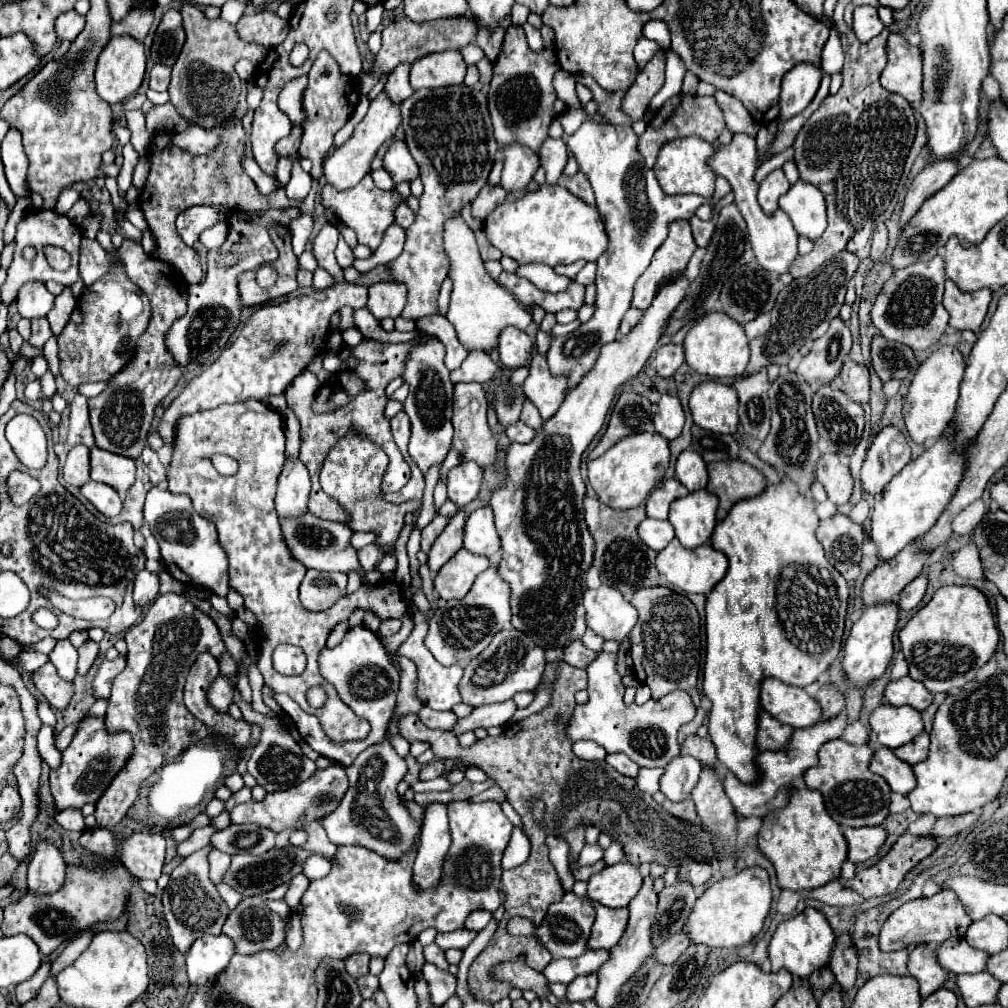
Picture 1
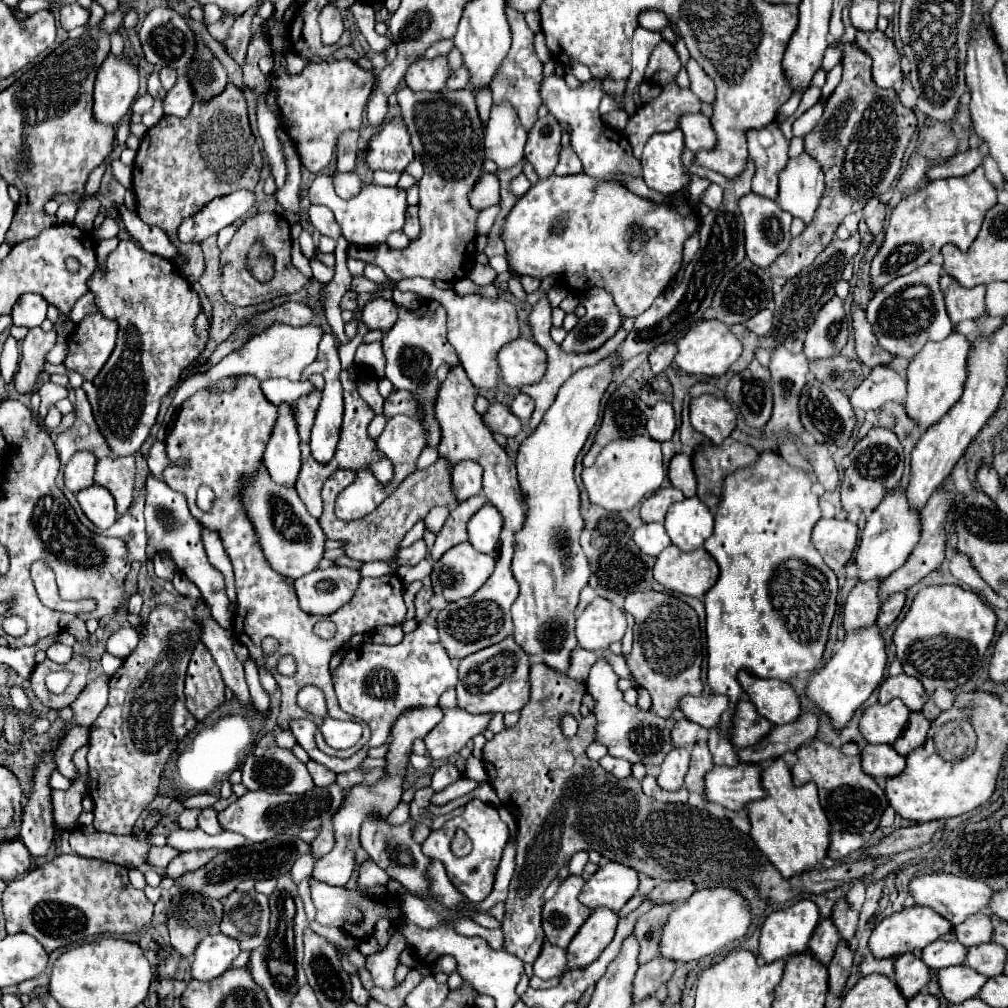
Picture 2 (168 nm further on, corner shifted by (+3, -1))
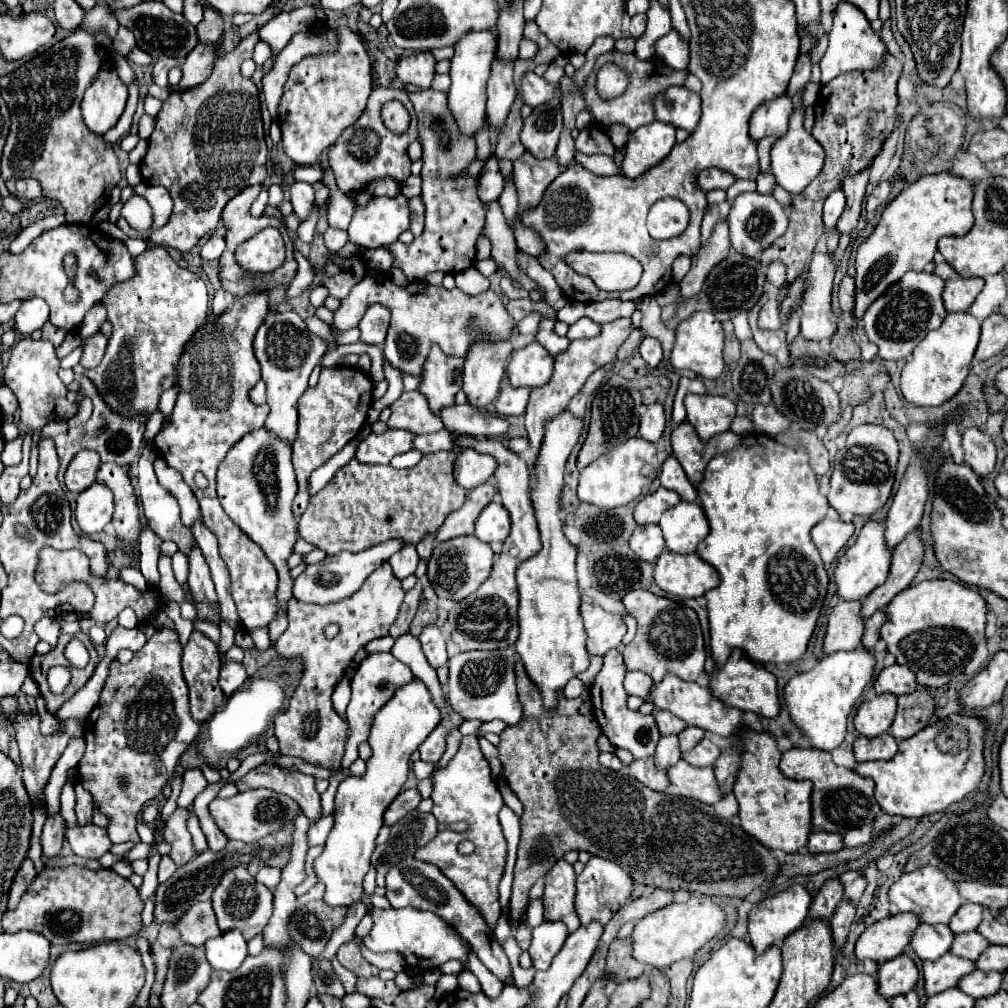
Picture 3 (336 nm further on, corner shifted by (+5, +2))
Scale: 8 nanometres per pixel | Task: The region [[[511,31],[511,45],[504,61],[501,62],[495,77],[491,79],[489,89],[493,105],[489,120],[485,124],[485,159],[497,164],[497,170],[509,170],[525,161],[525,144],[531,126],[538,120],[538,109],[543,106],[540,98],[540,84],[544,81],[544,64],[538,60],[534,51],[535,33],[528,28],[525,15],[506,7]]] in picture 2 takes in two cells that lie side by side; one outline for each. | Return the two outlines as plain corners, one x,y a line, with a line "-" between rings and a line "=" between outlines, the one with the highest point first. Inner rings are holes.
508,4
506,7
508,23
511,31
511,45
504,61
501,62
495,77
491,79
489,89
492,93
493,105
508,102
516,111
517,118
528,133
531,126
538,120
538,109
543,106
540,98
540,84
544,81
544,64
538,60
534,51
535,33
528,28
525,15
513,10
=
508,102
492,105
485,124
485,159
497,164
497,170
509,170
525,161
528,134

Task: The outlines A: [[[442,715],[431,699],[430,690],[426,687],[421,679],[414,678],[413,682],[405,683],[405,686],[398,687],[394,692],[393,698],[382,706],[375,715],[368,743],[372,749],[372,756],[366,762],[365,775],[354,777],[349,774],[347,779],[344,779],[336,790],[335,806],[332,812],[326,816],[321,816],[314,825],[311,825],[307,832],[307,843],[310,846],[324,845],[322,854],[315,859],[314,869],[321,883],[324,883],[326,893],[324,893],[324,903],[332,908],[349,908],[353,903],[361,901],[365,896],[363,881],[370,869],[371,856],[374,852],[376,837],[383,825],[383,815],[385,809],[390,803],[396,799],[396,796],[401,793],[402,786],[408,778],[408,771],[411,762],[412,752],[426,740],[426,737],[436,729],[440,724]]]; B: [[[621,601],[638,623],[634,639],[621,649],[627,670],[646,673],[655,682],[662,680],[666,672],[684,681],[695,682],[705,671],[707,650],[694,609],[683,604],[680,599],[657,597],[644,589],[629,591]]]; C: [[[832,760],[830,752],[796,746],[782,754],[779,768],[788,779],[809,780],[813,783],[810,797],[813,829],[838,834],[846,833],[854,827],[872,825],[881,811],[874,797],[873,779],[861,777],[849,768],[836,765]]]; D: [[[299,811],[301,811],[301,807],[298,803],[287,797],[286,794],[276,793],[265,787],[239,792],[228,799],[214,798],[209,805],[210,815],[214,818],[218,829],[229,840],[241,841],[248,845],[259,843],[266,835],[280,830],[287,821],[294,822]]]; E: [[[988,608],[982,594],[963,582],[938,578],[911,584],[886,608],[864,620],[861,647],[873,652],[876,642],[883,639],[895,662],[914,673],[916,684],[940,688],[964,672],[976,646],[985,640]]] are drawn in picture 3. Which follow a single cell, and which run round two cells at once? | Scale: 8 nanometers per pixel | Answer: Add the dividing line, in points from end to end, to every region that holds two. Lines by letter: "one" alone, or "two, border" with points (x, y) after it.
A: two, border (334, 810), (334, 822), (324, 844)
B: one
C: one
D: one
E: two, border (883, 609), (885, 620), (879, 626), (879, 638)

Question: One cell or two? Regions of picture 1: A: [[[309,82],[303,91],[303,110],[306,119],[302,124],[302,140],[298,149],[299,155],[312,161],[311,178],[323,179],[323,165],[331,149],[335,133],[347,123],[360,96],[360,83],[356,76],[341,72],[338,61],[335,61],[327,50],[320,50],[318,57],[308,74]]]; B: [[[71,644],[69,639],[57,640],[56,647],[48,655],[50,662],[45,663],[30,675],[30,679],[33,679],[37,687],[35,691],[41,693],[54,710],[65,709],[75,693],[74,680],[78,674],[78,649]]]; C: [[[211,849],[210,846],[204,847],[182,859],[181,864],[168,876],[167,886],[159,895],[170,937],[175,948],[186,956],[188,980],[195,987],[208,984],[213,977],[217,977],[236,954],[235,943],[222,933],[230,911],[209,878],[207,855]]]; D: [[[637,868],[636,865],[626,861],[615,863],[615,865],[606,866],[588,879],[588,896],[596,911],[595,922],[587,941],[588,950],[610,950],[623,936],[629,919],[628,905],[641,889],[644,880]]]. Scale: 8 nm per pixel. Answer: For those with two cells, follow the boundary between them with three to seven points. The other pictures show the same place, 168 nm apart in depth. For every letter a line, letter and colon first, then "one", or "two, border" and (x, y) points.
A: one
B: two, border (50, 661), (60, 676), (73, 682)
C: two, border (221, 932), (218, 934), (203, 934), (189, 947), (186, 954)
D: two, border (592, 902), (597, 901), (609, 907), (627, 907)

